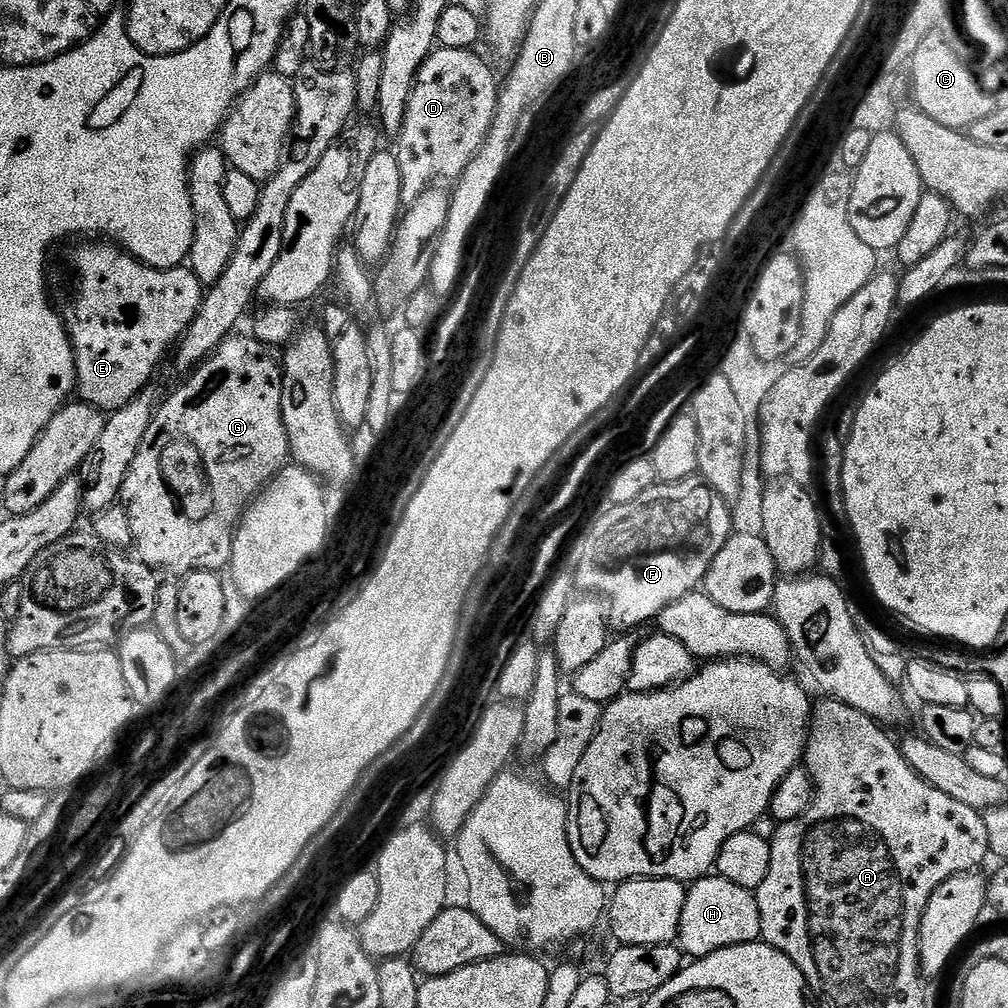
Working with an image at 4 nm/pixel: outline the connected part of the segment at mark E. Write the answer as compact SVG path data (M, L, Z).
M92 238L87 242L76 242L73 248L68 248L60 257L55 257L54 263L50 268L50 284L54 289L54 304L64 323L68 326L68 337L72 340L72 349L76 355L76 386L75 391L80 392L79 399L85 404L93 404L105 414L118 411L122 406L129 404L141 390L149 387L153 383L152 375L156 372L156 367L164 360L164 355L171 353L177 347L178 341L194 322L198 310L204 301L205 285L201 284L200 279L192 273L191 267L181 266L178 268L152 268L148 264L135 260L123 248L111 243L101 242L99 239Z

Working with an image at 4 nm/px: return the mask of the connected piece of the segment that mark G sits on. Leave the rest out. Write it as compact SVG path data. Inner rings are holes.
M233 334L226 337L223 342L216 347L202 363L197 364L192 376L168 401L161 403L157 407L150 426L146 430L146 438L138 446L138 454L134 454L134 462L126 474L124 491L122 493L122 503L130 514L130 530L132 531L132 542L135 555L143 564L148 565L153 570L165 568L168 572L180 572L187 574L193 570L206 570L214 572L224 570L232 563L232 547L236 537L236 526L240 522L240 517L244 515L244 509L256 499L259 491L264 485L276 477L281 470L289 463L290 445L286 426L282 418L282 382L284 374L281 365L271 356L269 349L261 344L255 336L251 334Z

